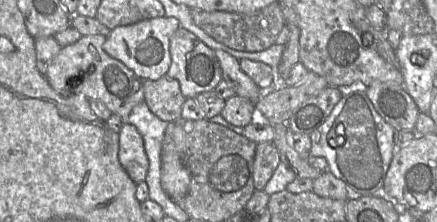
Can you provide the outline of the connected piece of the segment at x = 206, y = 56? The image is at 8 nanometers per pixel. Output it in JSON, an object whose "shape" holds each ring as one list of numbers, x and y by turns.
{"shape":[[180,27,170,38,171,64,166,76,176,79,186,99,213,91,223,79,215,50]]}

